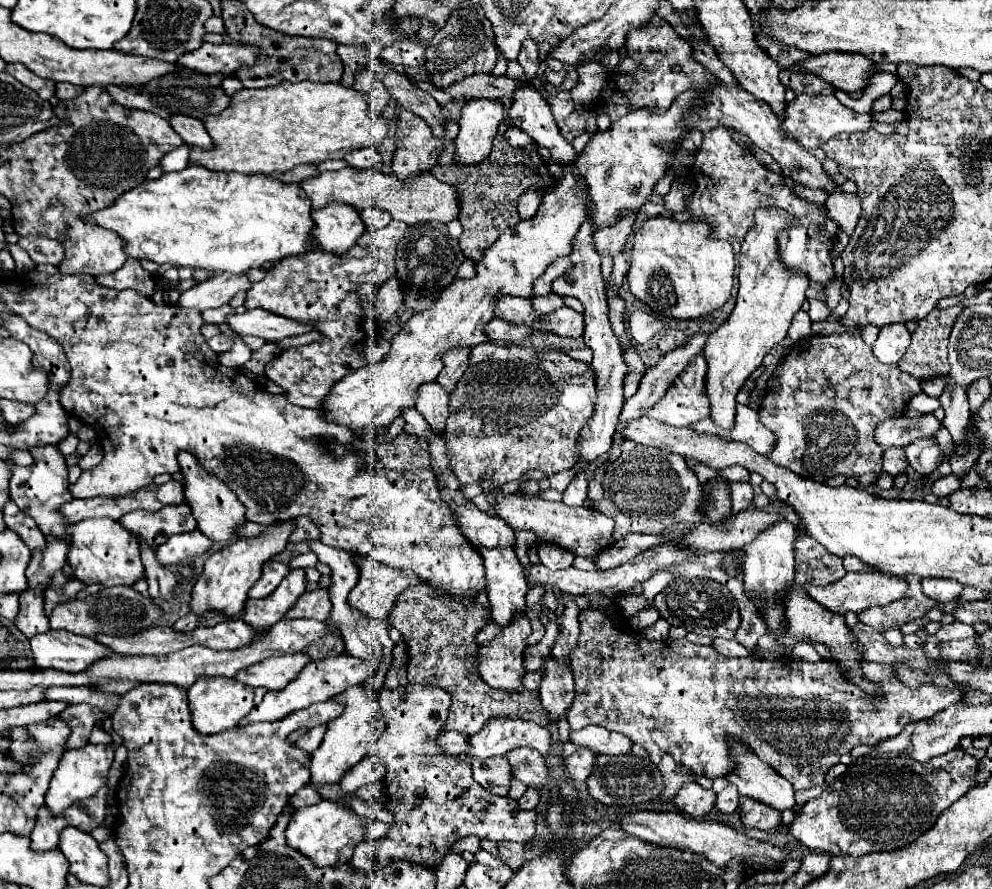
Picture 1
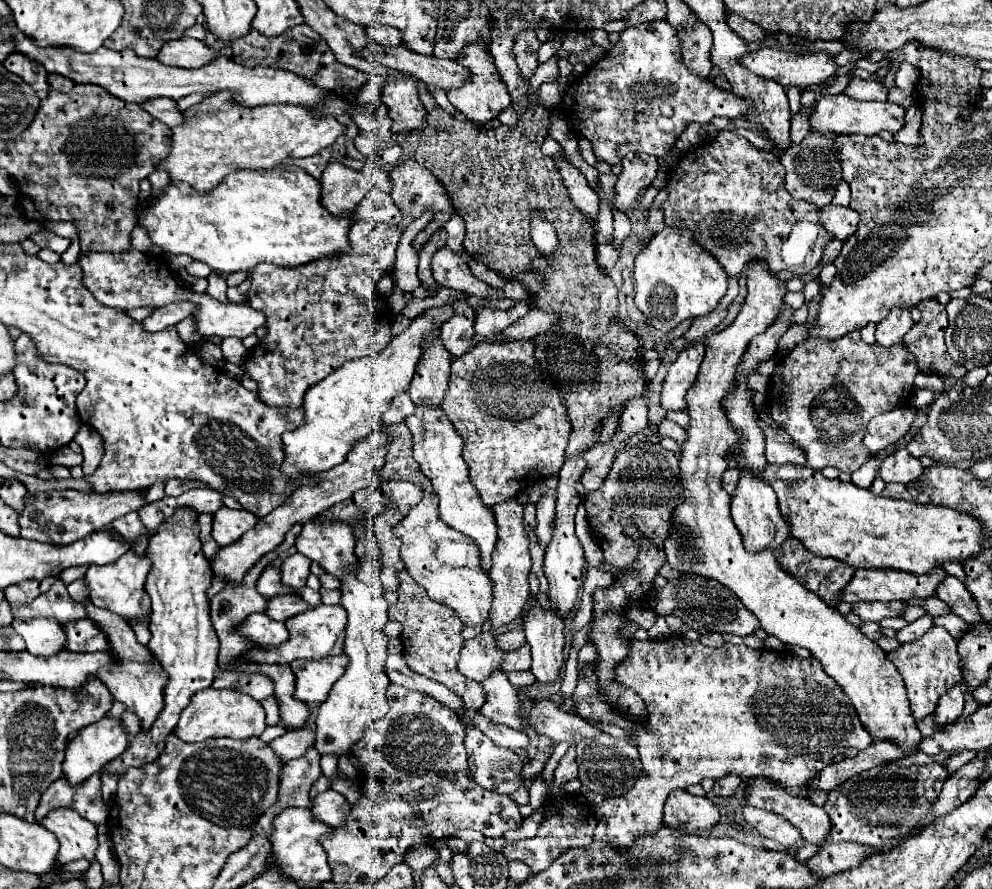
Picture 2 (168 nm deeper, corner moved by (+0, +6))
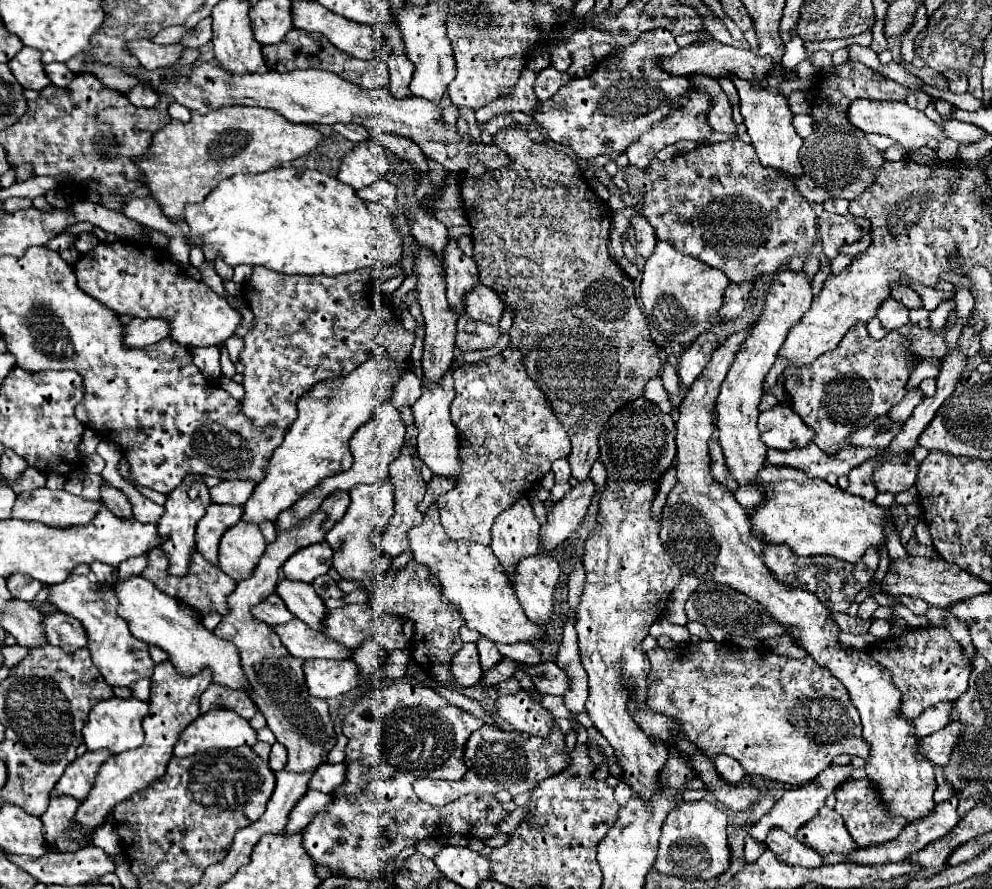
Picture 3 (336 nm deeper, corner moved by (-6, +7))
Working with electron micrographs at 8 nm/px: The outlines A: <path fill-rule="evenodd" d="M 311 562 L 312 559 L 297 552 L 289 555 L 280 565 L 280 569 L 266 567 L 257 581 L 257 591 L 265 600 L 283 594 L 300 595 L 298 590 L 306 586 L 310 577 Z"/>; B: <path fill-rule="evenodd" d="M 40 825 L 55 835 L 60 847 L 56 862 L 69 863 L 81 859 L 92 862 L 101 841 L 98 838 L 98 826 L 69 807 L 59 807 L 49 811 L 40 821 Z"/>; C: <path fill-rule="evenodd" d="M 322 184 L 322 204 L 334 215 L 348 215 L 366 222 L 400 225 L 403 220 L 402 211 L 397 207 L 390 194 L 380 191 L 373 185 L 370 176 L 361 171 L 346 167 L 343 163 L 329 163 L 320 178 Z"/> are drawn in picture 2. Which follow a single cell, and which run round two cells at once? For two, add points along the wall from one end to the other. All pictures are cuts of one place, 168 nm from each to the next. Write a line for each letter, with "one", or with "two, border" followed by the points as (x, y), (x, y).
A: two, border (280, 569), (281, 580), (297, 590)
B: one
C: two, border (373, 185), (356, 205), (356, 217)

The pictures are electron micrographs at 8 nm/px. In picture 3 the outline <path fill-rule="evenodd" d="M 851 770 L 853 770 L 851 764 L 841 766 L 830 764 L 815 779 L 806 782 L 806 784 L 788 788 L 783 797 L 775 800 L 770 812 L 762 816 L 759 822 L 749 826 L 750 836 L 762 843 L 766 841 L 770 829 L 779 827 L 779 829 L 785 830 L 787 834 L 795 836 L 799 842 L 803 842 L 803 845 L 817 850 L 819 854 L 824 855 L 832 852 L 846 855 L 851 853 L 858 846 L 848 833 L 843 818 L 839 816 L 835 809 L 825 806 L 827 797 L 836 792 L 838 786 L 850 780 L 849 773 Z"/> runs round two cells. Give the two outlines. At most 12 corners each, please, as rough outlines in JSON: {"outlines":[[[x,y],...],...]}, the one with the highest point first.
{"outlines":[[[830,764],[815,779],[788,788],[749,826],[762,843],[779,827],[795,836],[827,797],[850,780],[851,764]],[[827,806],[795,838],[822,855],[858,847]]]}

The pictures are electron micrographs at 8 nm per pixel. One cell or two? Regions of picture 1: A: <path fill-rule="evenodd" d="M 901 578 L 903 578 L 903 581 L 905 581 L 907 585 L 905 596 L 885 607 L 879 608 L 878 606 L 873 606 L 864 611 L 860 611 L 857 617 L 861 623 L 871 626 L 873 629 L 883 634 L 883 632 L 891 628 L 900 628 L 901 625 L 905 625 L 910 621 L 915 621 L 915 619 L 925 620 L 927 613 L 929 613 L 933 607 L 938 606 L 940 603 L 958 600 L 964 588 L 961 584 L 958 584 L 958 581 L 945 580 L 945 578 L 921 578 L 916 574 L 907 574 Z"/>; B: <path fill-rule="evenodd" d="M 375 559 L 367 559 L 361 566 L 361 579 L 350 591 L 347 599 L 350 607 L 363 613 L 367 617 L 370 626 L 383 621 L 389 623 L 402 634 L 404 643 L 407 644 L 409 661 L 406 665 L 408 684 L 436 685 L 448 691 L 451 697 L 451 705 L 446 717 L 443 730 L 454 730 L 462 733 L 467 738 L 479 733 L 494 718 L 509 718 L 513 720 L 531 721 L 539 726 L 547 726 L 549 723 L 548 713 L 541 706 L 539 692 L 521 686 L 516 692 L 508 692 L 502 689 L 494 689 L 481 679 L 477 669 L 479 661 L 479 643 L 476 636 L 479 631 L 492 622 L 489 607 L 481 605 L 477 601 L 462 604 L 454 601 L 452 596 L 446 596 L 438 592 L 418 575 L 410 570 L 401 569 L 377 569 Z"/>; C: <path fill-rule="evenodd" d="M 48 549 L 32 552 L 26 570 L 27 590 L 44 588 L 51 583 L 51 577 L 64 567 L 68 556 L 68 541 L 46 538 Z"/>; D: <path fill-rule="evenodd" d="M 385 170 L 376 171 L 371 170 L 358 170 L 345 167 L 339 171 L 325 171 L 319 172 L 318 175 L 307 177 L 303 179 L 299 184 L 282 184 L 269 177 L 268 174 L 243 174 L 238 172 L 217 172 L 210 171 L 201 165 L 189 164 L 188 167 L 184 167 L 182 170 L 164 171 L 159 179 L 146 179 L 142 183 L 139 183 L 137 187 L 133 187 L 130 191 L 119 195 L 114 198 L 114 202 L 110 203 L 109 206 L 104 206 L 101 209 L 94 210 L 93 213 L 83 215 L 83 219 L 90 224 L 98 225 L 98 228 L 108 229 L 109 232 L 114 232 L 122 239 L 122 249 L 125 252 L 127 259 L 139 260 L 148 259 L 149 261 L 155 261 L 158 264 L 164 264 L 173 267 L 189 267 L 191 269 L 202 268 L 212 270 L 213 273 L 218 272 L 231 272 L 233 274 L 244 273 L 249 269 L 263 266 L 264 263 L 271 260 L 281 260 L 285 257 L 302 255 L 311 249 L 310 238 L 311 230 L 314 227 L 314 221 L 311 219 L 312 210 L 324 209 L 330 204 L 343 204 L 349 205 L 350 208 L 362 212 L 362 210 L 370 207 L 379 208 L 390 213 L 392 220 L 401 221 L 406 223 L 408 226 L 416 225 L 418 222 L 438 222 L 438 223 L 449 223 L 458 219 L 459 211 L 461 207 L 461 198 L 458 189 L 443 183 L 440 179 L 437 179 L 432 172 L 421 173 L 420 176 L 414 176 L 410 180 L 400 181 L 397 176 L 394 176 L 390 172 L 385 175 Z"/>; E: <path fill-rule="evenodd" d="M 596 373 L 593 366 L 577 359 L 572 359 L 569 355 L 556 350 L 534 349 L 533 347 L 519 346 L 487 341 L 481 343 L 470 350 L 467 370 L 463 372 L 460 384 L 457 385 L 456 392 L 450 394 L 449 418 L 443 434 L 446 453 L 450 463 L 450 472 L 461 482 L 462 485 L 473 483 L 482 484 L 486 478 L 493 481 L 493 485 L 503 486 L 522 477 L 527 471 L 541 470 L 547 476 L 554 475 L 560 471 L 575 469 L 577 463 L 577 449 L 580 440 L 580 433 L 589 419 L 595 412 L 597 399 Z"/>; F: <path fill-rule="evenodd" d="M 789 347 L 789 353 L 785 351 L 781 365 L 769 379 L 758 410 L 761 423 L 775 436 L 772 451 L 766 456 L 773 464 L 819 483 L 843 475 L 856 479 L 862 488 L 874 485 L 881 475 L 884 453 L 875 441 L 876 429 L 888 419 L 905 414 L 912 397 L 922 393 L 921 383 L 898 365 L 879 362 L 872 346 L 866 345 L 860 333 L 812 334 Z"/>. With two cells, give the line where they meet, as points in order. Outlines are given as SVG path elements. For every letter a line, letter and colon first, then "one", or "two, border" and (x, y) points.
A: two, border (922, 578), (921, 589), (926, 596), (930, 596), (937, 604)
B: two, border (424, 581), (409, 586), (396, 599), (395, 606), (388, 615), (388, 622)
C: one
D: two, border (298, 184), (310, 201), (312, 209)
E: one
F: one

